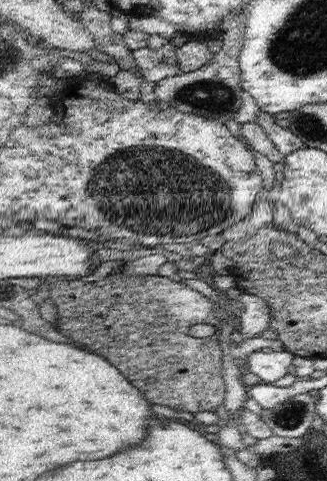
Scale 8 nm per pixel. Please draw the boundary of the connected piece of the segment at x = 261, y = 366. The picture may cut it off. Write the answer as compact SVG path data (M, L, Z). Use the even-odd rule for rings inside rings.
M284 349L282 351L273 351L266 353L266 351L258 350L254 352L246 363L247 370L252 371L257 374L264 382L276 383L276 381L280 381L282 377L286 377L288 375L288 371L290 371L290 365L292 365L295 361L295 357L297 355L292 353L288 349Z

